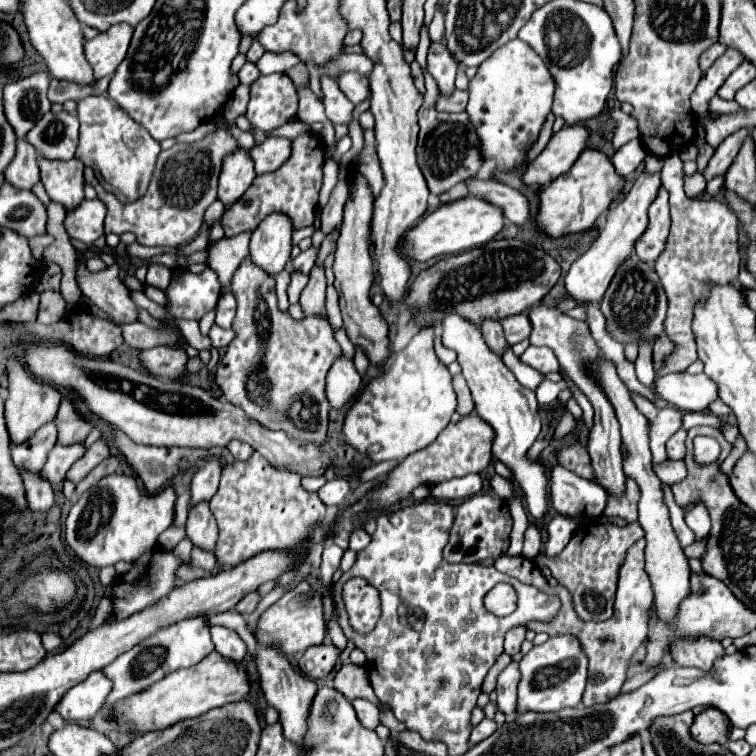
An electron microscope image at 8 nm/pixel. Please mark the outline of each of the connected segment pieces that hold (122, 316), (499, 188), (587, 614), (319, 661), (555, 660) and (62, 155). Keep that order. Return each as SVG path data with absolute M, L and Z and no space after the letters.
M117 263L103 272L89 272L85 264L77 266L77 284L81 292L99 306L113 322L129 324L137 322L139 308L131 300L131 290L119 278L120 268Z
M467 178L465 186L467 186L469 196L479 196L483 200L491 200L489 204L499 206L507 220L515 224L525 224L529 220L529 204L521 192L501 182L479 180L479 178Z
M589 522L583 528L575 530L575 536L569 540L565 550L557 556L547 556L543 552L545 538L541 530L541 550L535 556L535 564L541 568L549 568L553 578L557 578L559 584L563 584L571 594L573 594L573 604L575 612L583 620L609 620L613 616L613 600L615 600L615 590L617 590L617 578L619 578L619 568L625 560L627 550L645 536L643 528L633 522L625 528L613 526L613 524L597 524Z
M319 644L307 648L305 654L299 658L297 666L307 678L317 680L333 670L337 658L339 658L339 650L333 644Z
M555 636L549 638L541 646L533 646L519 662L521 668L521 684L519 684L519 712L559 712L563 708L575 708L581 702L585 684L587 684L587 656L579 648L579 640L575 636Z
M65 110L59 114L47 112L27 134L27 140L37 148L39 156L47 156L51 160L71 160L79 142L77 114L69 114Z

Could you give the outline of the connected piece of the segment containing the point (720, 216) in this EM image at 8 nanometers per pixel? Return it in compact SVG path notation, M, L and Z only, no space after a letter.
M661 176L661 184L669 190L671 198L671 230L665 242L665 250L655 260L655 272L669 298L665 334L675 344L673 352L663 360L657 376L671 372L685 372L685 368L697 360L695 338L691 332L691 316L695 300L707 296L707 282L727 284L739 276L739 250L737 250L737 220L735 214L719 200L689 200L683 188L677 188L677 176Z

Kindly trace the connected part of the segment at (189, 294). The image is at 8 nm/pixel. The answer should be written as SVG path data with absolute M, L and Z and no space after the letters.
M205 268L201 274L185 272L181 278L173 278L167 288L167 310L175 318L201 320L203 314L215 308L221 294L221 284L215 270Z

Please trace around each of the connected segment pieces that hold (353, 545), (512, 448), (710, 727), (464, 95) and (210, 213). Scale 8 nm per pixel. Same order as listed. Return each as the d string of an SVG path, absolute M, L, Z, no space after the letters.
M359 526L349 534L349 550L359 552L359 550L363 550L369 542L371 542L371 536L369 536L363 528L359 528Z
M447 316L443 320L443 344L457 352L457 362L463 368L463 376L467 380L467 386L473 394L475 410L481 420L485 420L493 428L493 444L491 454L495 460L503 462L509 470L513 480L521 486L523 496L527 500L527 510L533 518L541 520L545 518L549 510L549 482L545 474L543 460L529 458L529 448L537 440L541 432L541 420L539 420L539 406L535 400L535 392L523 388L513 372L503 364L501 358L493 356L493 352L487 348L479 328L475 324L469 324L467 320L461 320L461 316Z
M707 708L695 716L691 724L691 738L699 744L727 744L731 722L717 708Z
M455 90L451 96L447 98L439 98L437 100L437 108L443 112L463 112L469 100L469 92L467 90Z
M215 200L209 208L207 208L207 212L205 212L205 224L209 226L213 220L217 220L217 218L221 218L221 214L223 214L223 202L221 200Z

